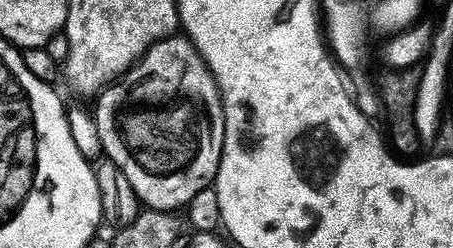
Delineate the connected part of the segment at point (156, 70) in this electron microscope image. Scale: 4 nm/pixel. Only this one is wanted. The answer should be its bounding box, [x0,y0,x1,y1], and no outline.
[92,33,226,212]

